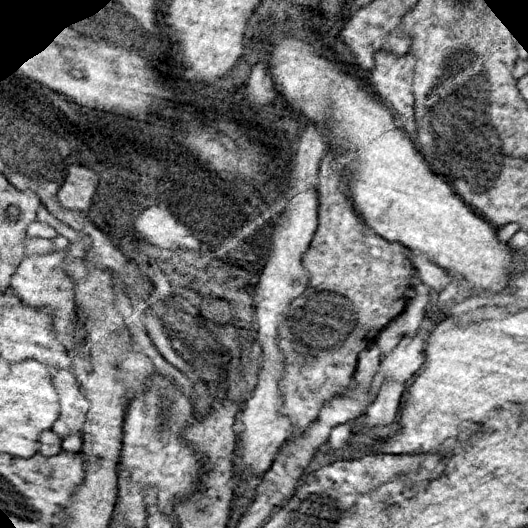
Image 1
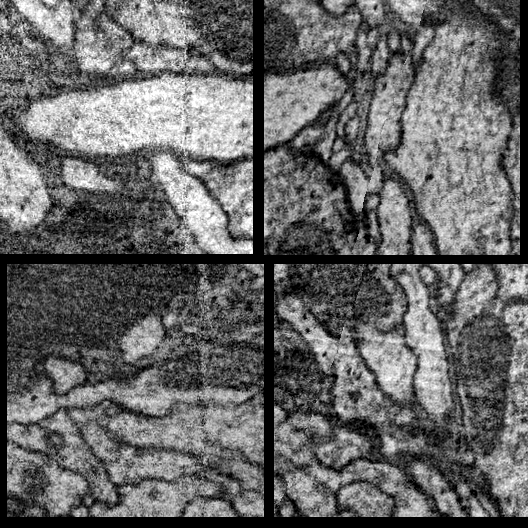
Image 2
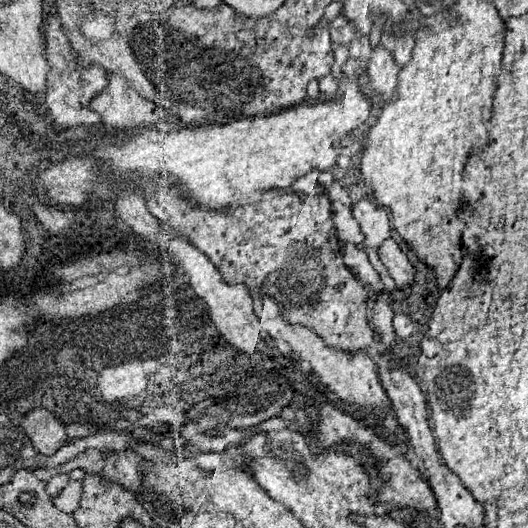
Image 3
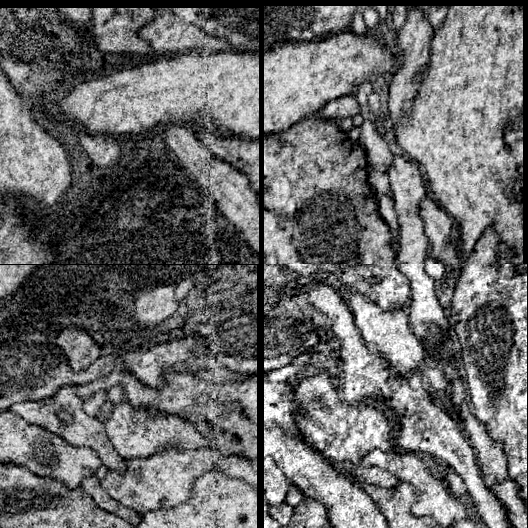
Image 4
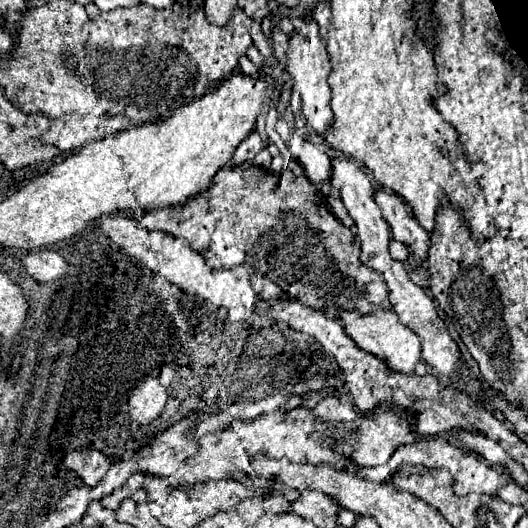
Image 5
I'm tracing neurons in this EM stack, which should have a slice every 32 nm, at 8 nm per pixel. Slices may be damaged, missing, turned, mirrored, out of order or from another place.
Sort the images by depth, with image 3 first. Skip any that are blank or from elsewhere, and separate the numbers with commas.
3, 1, 4, 5, 2

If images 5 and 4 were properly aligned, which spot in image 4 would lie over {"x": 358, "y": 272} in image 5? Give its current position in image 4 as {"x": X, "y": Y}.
{"x": 388, "y": 270}

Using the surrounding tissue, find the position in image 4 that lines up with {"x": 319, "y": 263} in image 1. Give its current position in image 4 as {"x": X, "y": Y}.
{"x": 278, "y": 194}

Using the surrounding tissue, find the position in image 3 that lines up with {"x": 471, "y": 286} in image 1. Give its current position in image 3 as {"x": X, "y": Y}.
{"x": 348, "y": 131}

